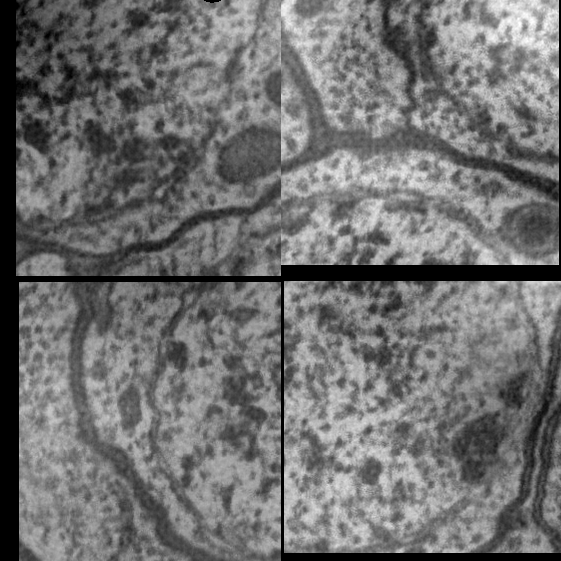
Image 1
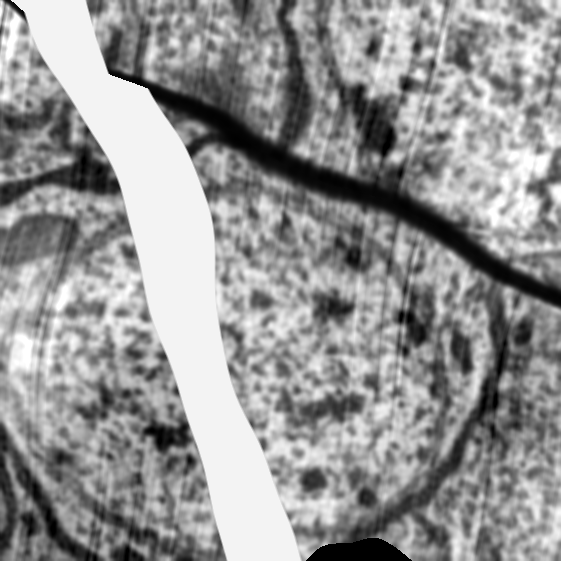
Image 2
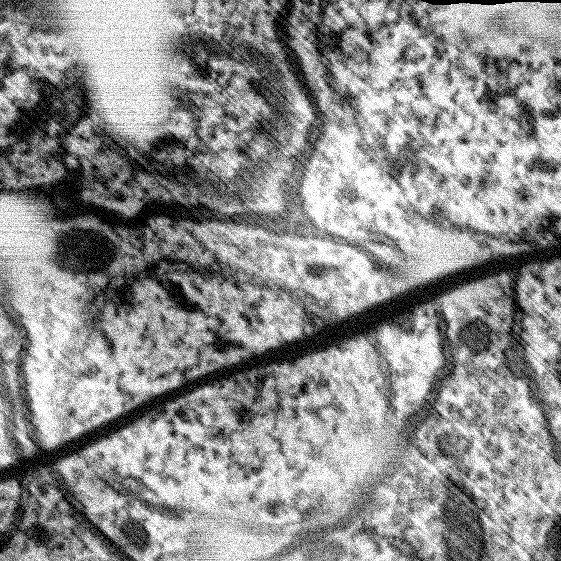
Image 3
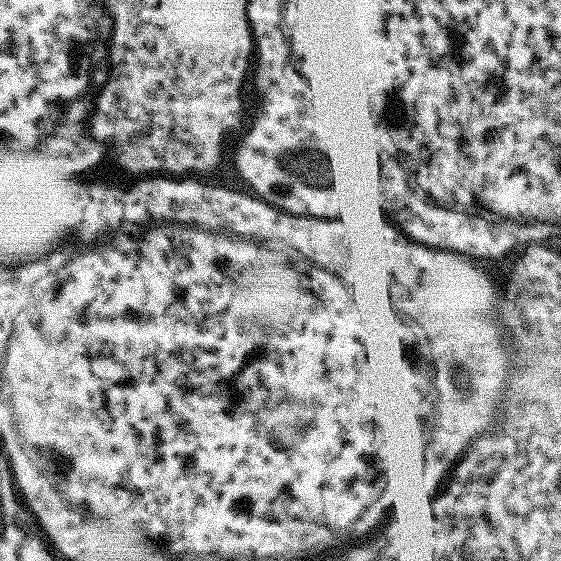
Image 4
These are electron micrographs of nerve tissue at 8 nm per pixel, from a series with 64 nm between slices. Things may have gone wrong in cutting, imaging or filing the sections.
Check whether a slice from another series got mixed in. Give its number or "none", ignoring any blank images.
none

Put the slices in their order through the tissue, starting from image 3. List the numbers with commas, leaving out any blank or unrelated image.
3, 2, 4, 1

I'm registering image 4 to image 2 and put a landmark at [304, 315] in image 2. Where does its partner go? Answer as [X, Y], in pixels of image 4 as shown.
[254, 341]

